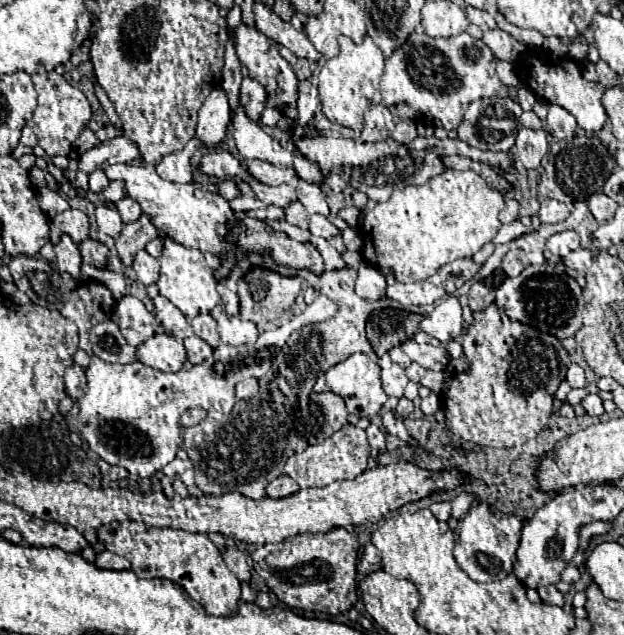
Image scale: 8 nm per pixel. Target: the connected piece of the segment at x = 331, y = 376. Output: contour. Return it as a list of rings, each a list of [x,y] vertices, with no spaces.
[[[358,352],[348,356],[346,360],[342,360],[340,364],[334,364],[332,368],[326,370],[326,386],[344,398],[346,408],[352,416],[356,418],[372,418],[378,416],[382,406],[386,404],[388,396],[382,390],[382,380],[380,380],[380,366],[376,362],[372,362],[366,354]]]

